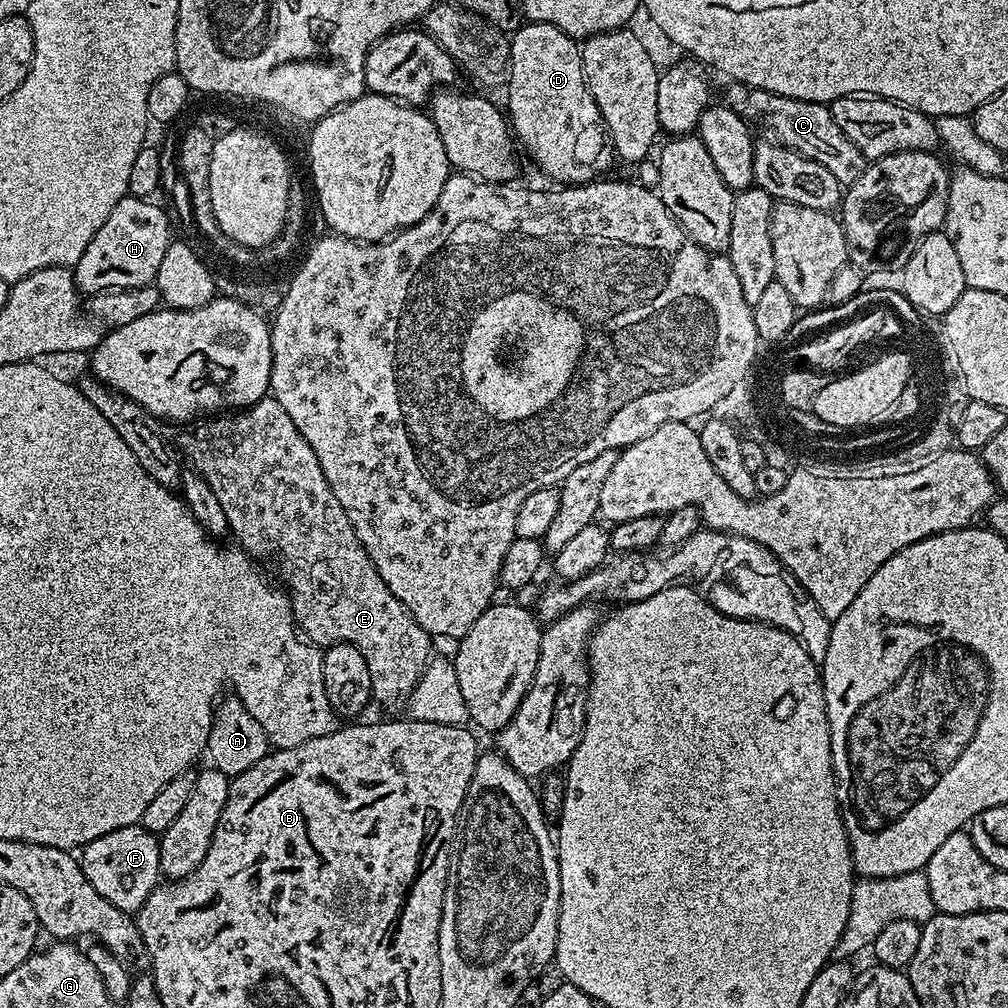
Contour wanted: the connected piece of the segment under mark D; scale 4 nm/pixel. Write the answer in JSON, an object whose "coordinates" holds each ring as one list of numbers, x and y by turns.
{"coordinates":[[521,23,511,33,510,64,508,66,508,108,506,116,510,121,515,139,524,143,524,148,536,159,536,164,548,176,560,180,561,185,575,186,595,181,614,161,612,139,604,125,602,114,588,89,588,83,582,70,580,57,581,45,549,24]]}

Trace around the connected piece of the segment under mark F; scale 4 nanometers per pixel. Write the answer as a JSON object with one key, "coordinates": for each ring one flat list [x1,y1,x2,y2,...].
{"coordinates":[[140,824,122,826,122,830,110,830,110,834,94,838,94,842,84,845,78,859,86,882,90,882,106,902,114,902,114,906,123,912,139,913,148,895,162,880,160,836,147,832]]}

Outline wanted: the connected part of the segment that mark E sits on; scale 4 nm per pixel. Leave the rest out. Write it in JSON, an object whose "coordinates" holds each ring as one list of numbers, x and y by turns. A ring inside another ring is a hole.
{"coordinates":[[265,398,258,401,257,404,251,404,249,408,236,410,231,414,216,414,211,418,201,419,196,426,197,428,189,436,181,438,179,447,181,449,184,447,188,451,188,460,192,463,189,465,195,472,202,474,202,478,206,478,206,482,210,482,210,490,214,490,218,502,222,502,222,510,226,510,231,535,233,537,236,535,235,543,257,561,273,560,280,567,280,576,284,579,282,584,288,593,288,599,292,602,292,619,296,621,297,629,316,646,329,644,358,646,362,650,362,658,366,658,366,666,370,666,372,700,375,703,380,703,384,708,402,707,403,709,412,691,415,690,420,676,428,667,430,657,434,652,432,651,433,637,429,636,426,630,422,630,422,626,418,626,418,622,412,617,410,610,406,610,406,606,402,606,402,602,398,602,398,598,394,598,394,594,390,594,390,586,386,586,386,582,382,582,374,562,370,562,362,542,358,542,358,534,354,534,354,526,350,526,350,518,346,518,338,498,334,498,334,490,330,490,330,482,326,482,326,474,322,474,322,466,318,466,318,454,314,454,314,450,310,450,310,442,306,442,306,438,302,438,302,434,298,434,298,426,294,426,290,414,286,414,286,410,282,410,282,406,276,400]]}

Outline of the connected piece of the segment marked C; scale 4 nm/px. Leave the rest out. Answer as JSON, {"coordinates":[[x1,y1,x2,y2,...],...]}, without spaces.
{"coordinates":[[729,83,728,107,747,120,749,125,761,124,768,131,767,139,773,144,780,144,783,148,794,150,830,170,834,178,838,178,841,186,847,186,857,180,864,172,866,161,862,150,842,134,838,122,834,122,832,109,827,104,806,102,779,96,761,88,748,88,744,84]]}

